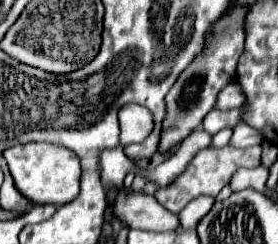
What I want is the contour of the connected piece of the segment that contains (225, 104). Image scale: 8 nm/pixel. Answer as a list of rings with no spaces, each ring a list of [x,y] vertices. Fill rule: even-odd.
[[[233,80],[231,84],[227,84],[217,100],[217,108],[219,110],[231,110],[231,108],[239,108],[245,102],[245,94],[241,90],[241,86],[237,84],[237,80]]]

